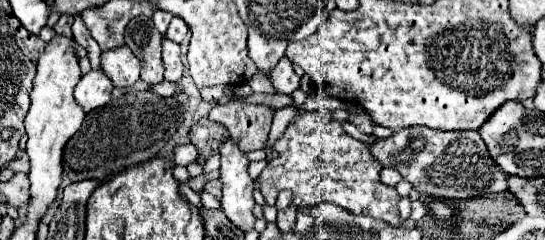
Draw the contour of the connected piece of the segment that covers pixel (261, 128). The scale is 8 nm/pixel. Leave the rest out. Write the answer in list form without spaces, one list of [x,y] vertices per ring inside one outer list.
[[[237,98],[227,104],[217,104],[209,112],[209,118],[223,124],[229,130],[231,138],[239,142],[239,148],[243,152],[251,152],[265,146],[273,120],[273,110],[269,106],[249,104]]]

